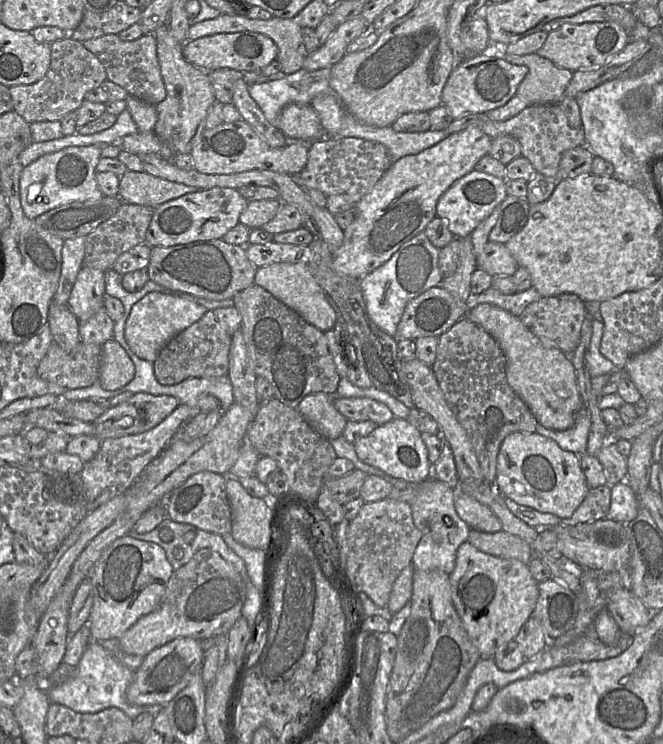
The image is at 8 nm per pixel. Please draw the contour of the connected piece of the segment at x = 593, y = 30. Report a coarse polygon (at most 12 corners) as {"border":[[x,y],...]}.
{"border":[[615,22],[565,23],[536,53],[572,72],[629,42]]}

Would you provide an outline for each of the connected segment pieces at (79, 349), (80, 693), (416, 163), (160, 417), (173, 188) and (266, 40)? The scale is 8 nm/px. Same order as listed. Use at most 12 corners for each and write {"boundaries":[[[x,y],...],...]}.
{"boundaries":[[[56,342],[38,375],[66,389],[99,381],[102,347]],[[92,641],[51,702],[80,713],[118,708],[132,720],[162,706],[128,703],[134,672]],[[468,126],[393,162],[355,205],[333,269],[361,279],[489,154]],[[135,393],[92,424],[100,441],[146,432],[179,405]],[[128,170],[123,202],[155,208],[199,188]],[[220,33],[188,40],[183,57],[211,72],[260,71],[277,58],[268,36]]]}

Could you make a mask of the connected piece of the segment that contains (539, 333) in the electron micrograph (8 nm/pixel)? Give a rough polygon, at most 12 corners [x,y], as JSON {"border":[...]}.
{"border":[[572,293],[541,297],[519,316],[570,360],[586,317]]}

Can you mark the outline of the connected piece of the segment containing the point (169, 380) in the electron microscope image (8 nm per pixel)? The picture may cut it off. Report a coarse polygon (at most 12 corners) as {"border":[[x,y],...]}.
{"border":[[213,310],[154,361],[163,385],[229,373],[230,333]]}

